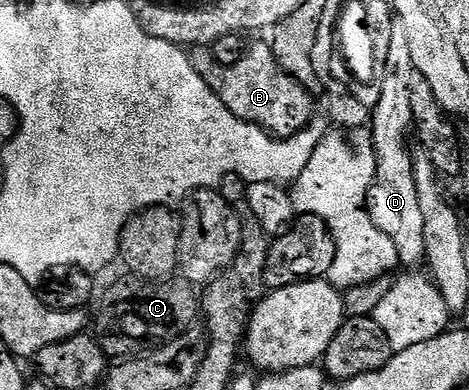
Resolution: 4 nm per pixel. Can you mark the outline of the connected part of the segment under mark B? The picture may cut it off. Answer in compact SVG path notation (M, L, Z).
M253 42L242 61L238 61L238 65L218 65L207 47L191 48L190 58L194 73L198 73L202 81L206 81L218 101L222 101L222 105L226 105L226 109L230 109L234 117L262 128L275 138L285 139L296 135L297 132L303 131L314 117L313 92L281 69L267 42Z

